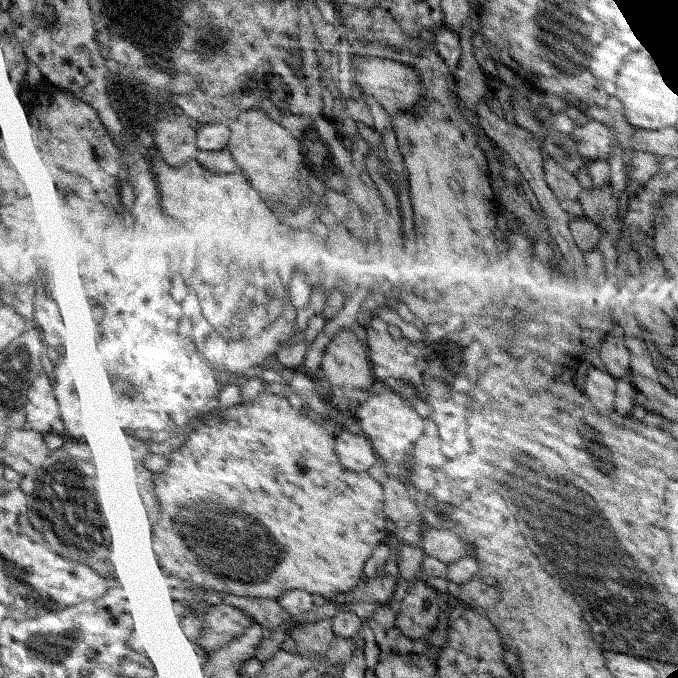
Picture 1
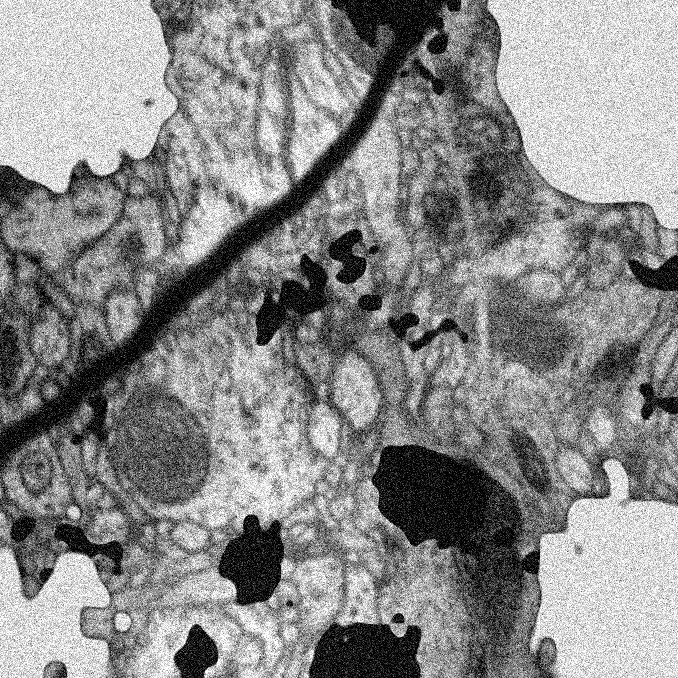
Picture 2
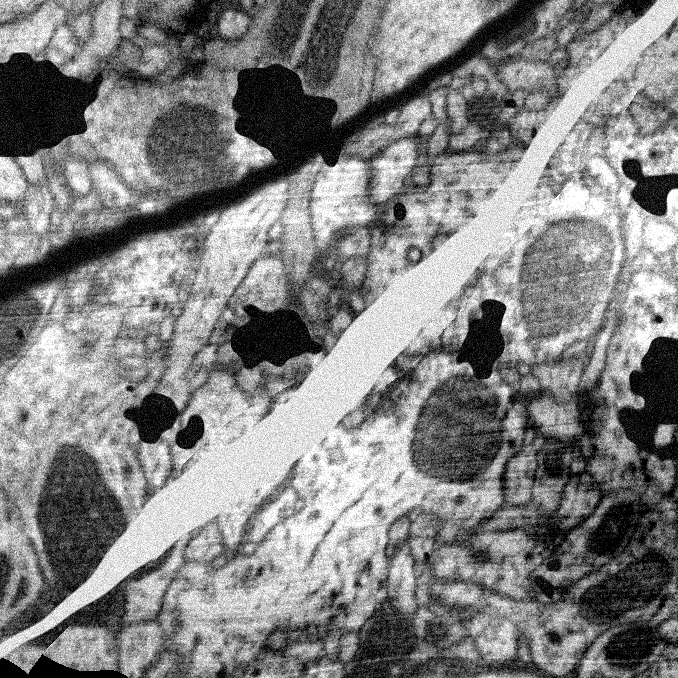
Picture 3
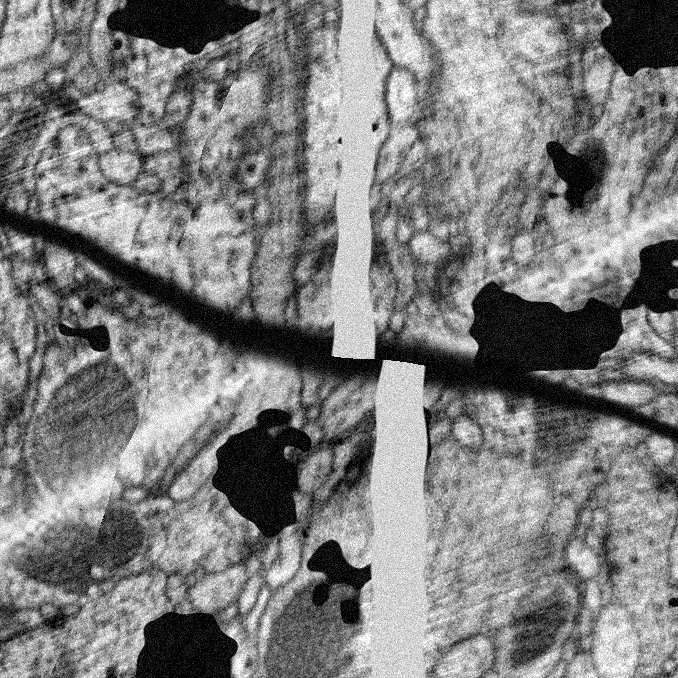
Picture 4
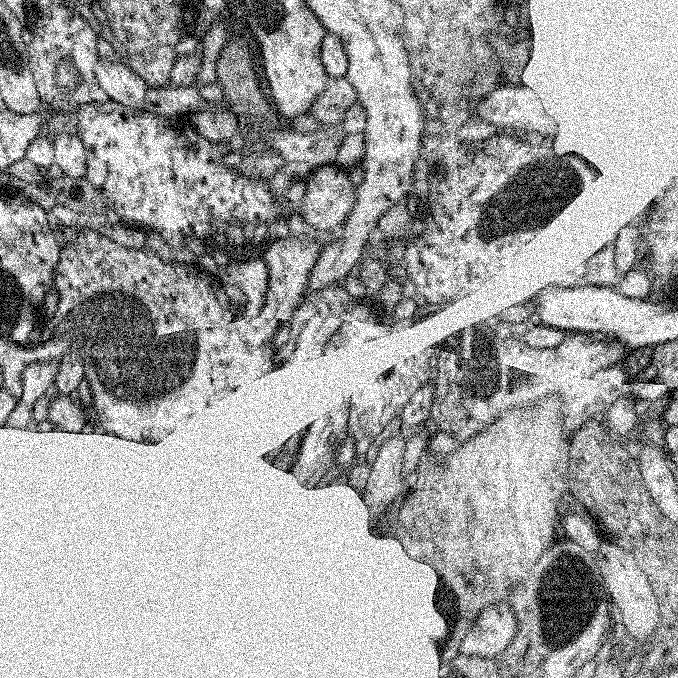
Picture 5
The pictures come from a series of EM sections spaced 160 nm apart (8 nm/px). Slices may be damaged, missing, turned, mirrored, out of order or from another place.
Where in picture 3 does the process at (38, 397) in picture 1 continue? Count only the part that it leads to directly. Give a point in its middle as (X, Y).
(517, 485)

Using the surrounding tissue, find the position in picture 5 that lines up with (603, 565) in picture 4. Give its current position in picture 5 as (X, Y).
(606, 546)

